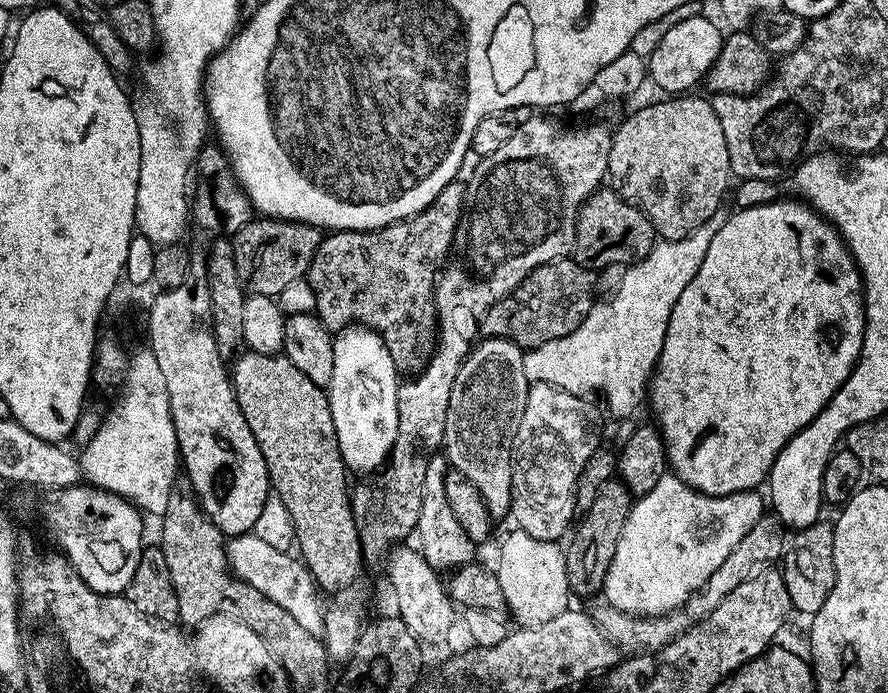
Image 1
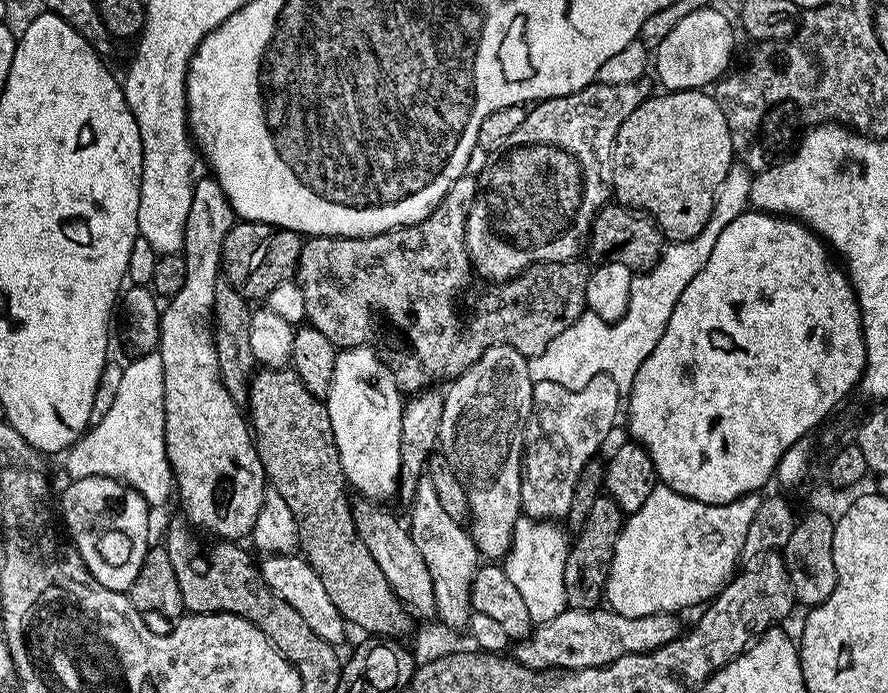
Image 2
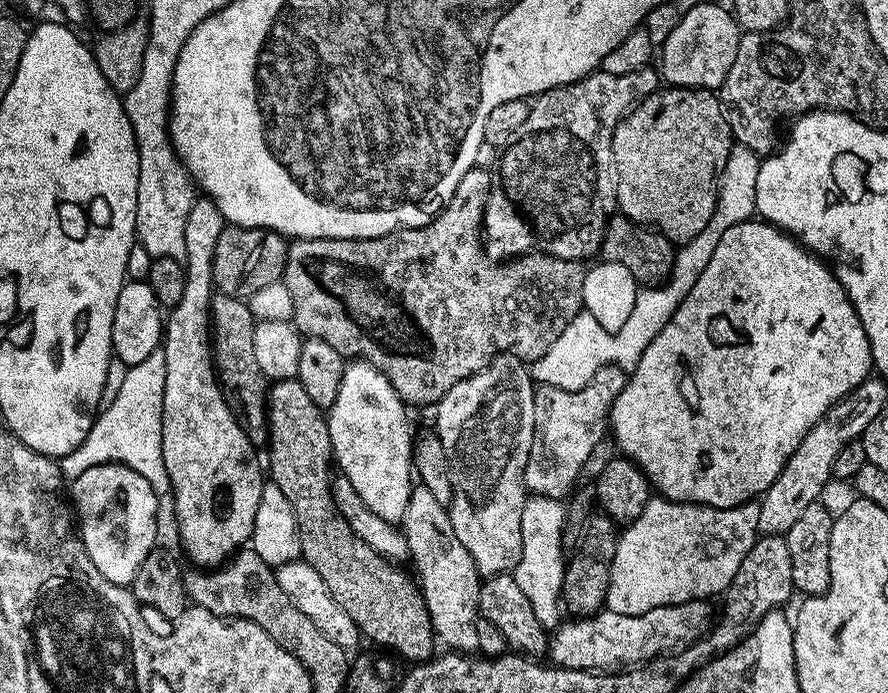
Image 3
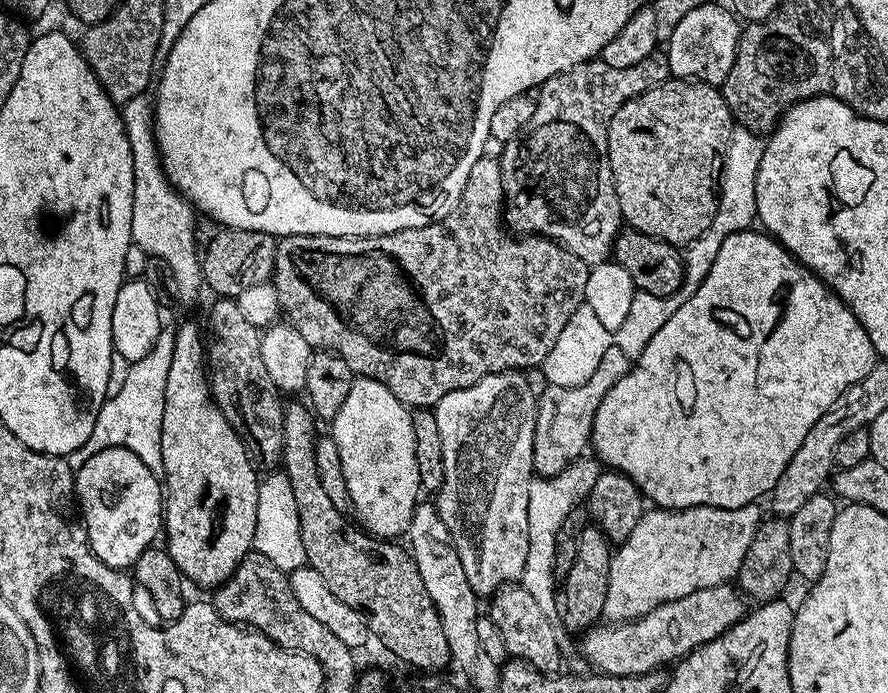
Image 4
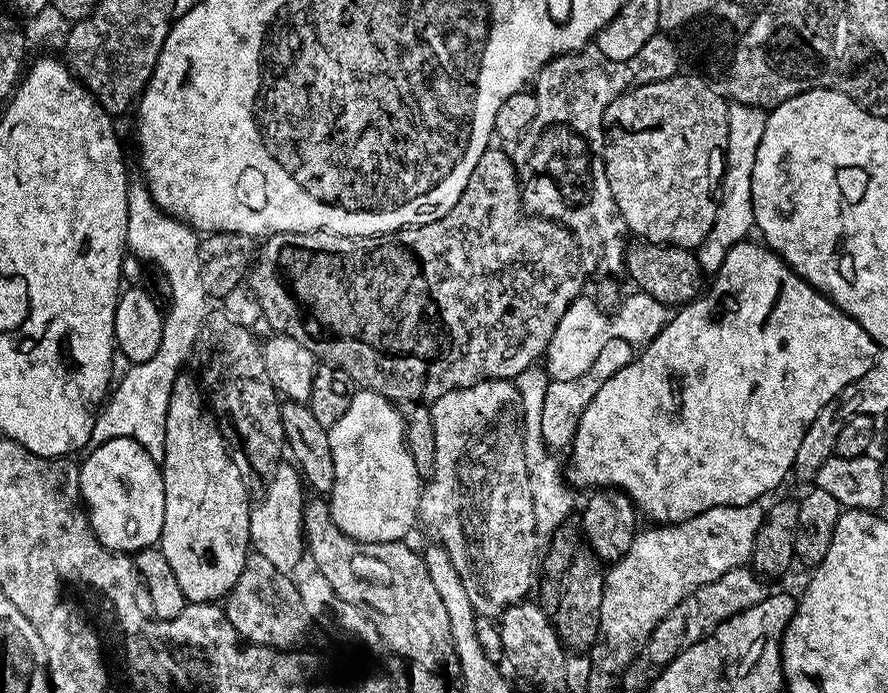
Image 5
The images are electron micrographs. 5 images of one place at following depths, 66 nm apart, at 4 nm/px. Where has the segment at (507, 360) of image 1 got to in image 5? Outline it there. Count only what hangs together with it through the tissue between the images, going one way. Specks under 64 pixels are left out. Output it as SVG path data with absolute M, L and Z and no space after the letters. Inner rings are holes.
M483 380L469 388L462 390L454 390L450 394L442 394L442 398L431 401L432 421L434 422L434 470L432 475L427 477L426 483L420 489L420 514L419 519L428 523L428 528L433 532L435 539L446 550L446 554L450 554L450 562L454 562L454 570L458 570L458 578L462 578L462 586L466 586L466 595L470 597L470 606L474 606L477 617L480 618L498 618L502 615L511 604L519 604L521 600L529 595L528 591L533 591L534 577L538 572L538 548L536 552L536 540L538 541L538 533L536 523L534 522L534 498L530 498L530 474L526 470L526 454L524 453L524 429L522 427L522 409L520 406L520 395L516 389L515 383L510 380Z

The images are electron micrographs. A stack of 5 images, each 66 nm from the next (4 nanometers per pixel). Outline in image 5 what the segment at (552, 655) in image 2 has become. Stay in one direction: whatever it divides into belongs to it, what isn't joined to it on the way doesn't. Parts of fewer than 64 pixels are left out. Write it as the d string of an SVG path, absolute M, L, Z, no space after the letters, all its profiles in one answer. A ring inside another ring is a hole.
M745 566L726 570L722 578L714 578L714 582L706 582L706 586L698 586L694 594L690 594L648 636L646 645L646 654L648 660L655 666L669 664L671 660L682 650L694 646L702 637L709 636L722 622L734 618L734 614L742 614L742 610L750 610L750 606L758 606L770 594L770 588L764 584L757 573L753 572L751 567Z

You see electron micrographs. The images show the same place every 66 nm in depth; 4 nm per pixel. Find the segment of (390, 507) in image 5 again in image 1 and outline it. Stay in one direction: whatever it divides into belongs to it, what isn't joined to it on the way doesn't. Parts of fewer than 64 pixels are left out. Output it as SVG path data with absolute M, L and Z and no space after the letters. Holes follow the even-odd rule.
M349 326L333 339L334 378L326 389L345 469L383 469L398 438L398 373L384 339L363 326Z

